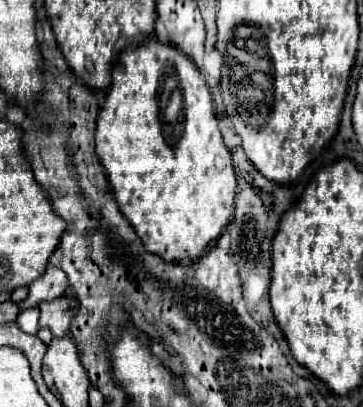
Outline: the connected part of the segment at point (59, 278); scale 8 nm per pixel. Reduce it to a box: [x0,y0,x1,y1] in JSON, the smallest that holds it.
[21,266,67,308]

